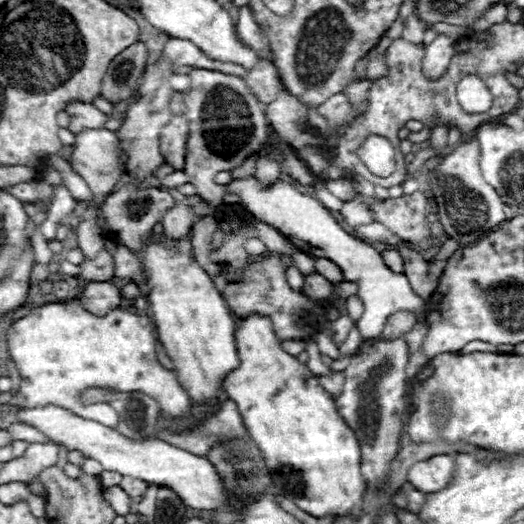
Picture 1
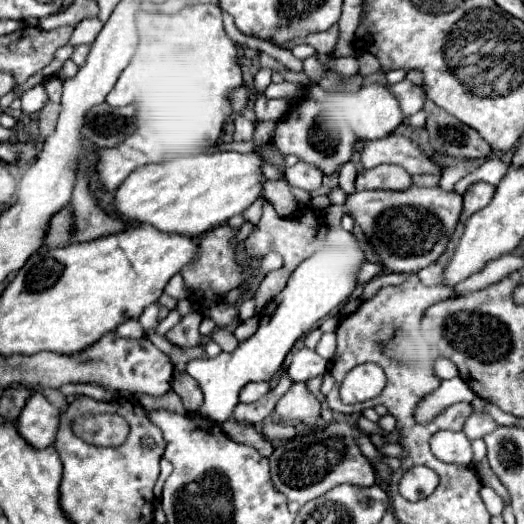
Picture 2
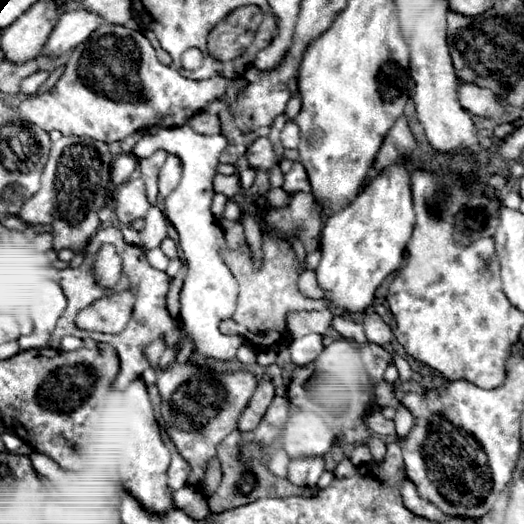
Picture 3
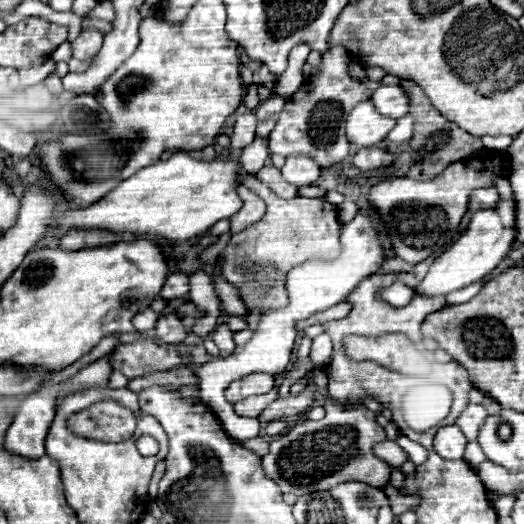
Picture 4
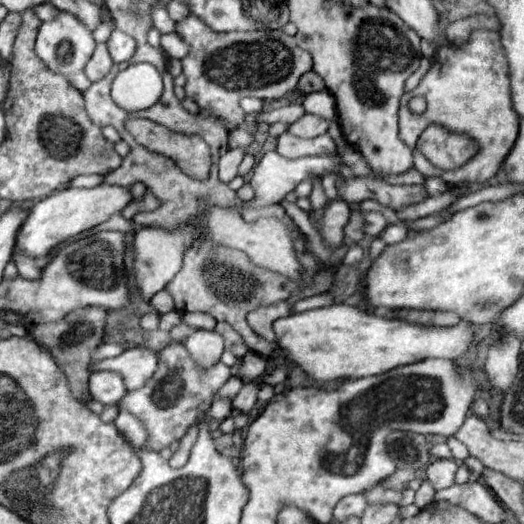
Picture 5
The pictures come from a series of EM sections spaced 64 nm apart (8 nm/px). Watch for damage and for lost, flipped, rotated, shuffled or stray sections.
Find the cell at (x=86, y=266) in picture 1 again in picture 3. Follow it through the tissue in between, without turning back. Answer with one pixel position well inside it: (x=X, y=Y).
(x=376, y=360)

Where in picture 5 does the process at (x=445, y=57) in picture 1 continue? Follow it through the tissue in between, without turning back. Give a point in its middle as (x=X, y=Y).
(x=121, y=45)

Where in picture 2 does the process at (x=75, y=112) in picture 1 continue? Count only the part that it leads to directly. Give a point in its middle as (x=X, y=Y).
(x=412, y=98)

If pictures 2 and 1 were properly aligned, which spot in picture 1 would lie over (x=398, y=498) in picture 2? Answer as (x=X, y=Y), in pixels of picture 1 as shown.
(x=489, y=112)

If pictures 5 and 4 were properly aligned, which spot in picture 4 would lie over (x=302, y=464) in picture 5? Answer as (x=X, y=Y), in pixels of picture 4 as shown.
(x=177, y=74)

